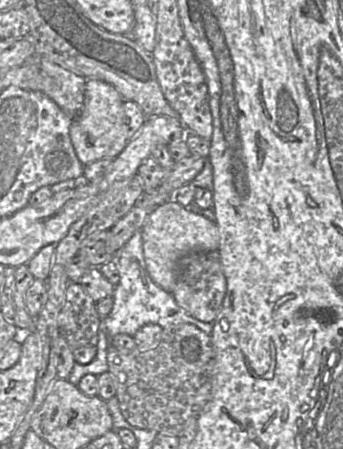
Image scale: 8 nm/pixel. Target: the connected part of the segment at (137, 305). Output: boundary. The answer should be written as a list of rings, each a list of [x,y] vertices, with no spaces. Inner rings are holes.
[[[136,232],[113,256],[112,262],[118,271],[119,282],[112,294],[114,301],[111,312],[101,321],[97,353],[88,364],[75,364],[67,380],[77,385],[87,374],[99,376],[108,372],[108,342],[118,334],[134,336],[143,326],[157,324],[163,329],[179,324],[190,323],[195,325],[195,319],[182,309],[170,292],[159,287],[149,276],[143,254],[143,244],[140,232]]]

